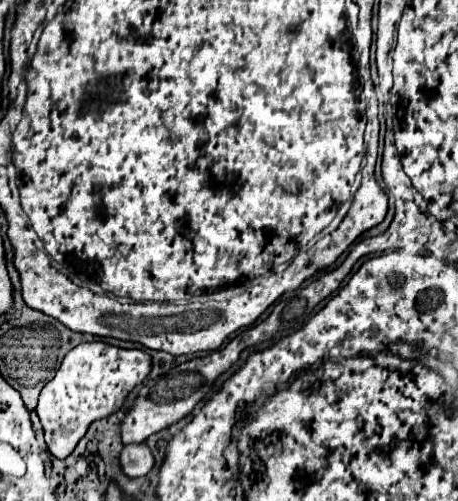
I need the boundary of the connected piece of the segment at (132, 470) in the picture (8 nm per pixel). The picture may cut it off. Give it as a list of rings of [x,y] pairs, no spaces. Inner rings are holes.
[[[143,442],[141,444],[125,445],[119,455],[121,471],[127,477],[143,477],[153,469],[153,455],[149,447]]]

